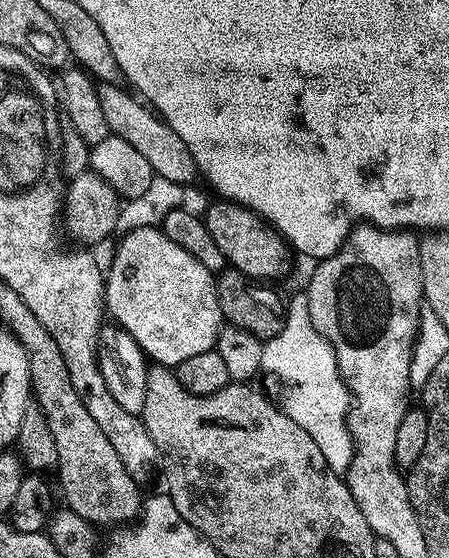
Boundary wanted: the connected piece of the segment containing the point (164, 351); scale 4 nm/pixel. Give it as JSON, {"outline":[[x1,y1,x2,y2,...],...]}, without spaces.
{"outline":[[160,228,136,229,120,240,109,269,107,265,105,307,108,316,132,335,150,362,158,365,175,367,191,355,214,348,223,324,214,274,209,273,199,259,187,255,179,243,171,243]]}

